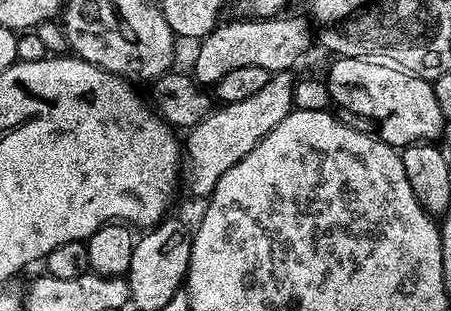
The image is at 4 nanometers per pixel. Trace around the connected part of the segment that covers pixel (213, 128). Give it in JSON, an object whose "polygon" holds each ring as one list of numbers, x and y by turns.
{"polygon":[[277,72,270,77,269,82,260,92,247,96,247,100,227,102,210,110,207,117,195,124,183,138,183,158,187,165,183,170,183,178,189,181,189,190,200,200,208,199,215,184,219,184,219,176,227,172,243,156,247,156,257,147,257,144,294,110,293,87,294,75,289,72]]}

